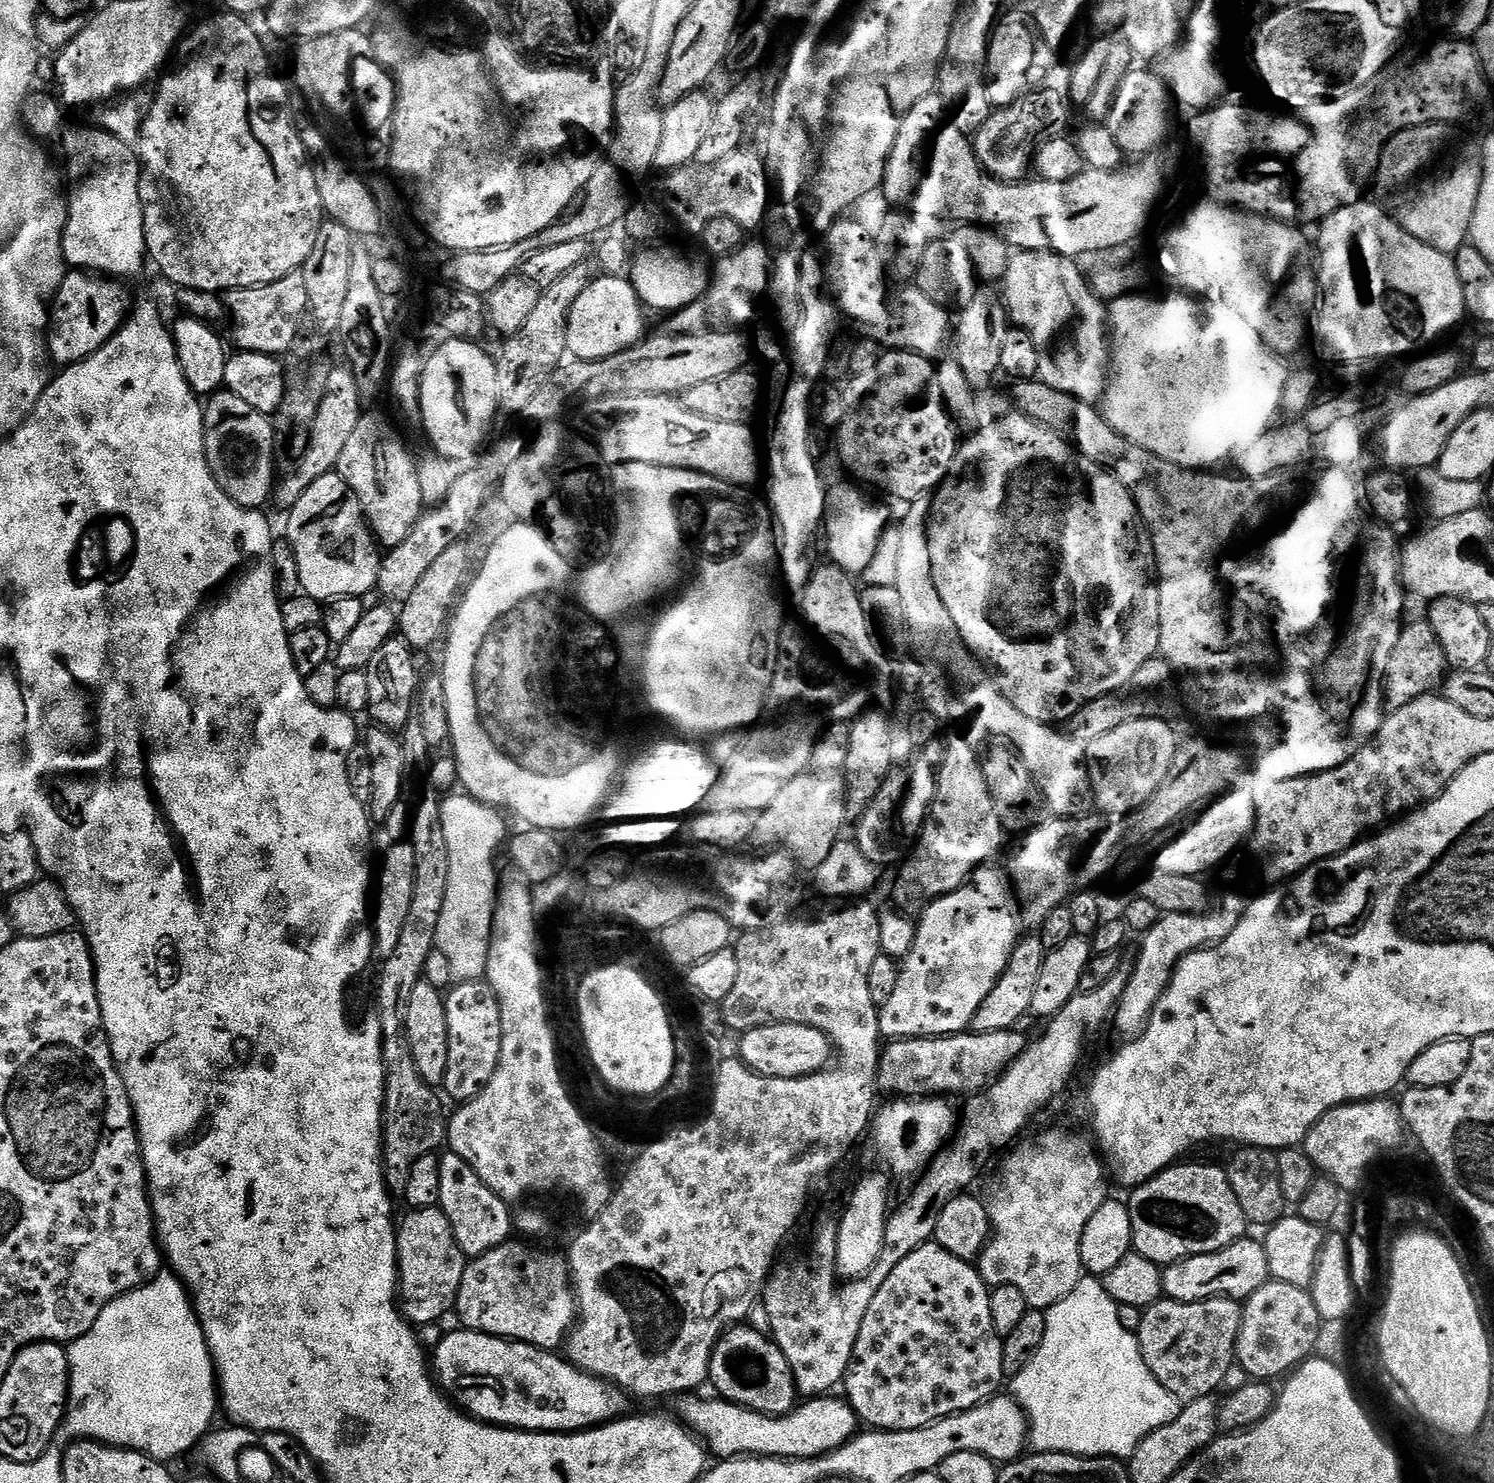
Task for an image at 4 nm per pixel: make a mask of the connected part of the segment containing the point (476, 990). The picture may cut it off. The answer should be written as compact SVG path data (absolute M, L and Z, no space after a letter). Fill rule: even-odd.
M483 979L457 983L445 995L444 1005L446 1030L450 1038L450 1059L446 1062L442 1092L455 1102L472 1100L483 1090L486 1082L494 1078L494 1070L502 1054L502 1010L494 990Z

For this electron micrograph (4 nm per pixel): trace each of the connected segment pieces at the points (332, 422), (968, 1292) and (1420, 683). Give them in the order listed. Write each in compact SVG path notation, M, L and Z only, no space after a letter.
M347 366L333 367L330 379L326 382L326 398L322 398L322 406L318 406L318 418L314 418L314 426L310 434L310 442L306 446L306 454L295 461L292 473L281 479L274 489L274 504L283 510L294 507L302 494L306 494L310 486L323 475L336 472L338 458L342 458L342 449L346 447L346 441L354 435L362 415L360 409L362 397L360 387L354 378L352 369Z
M929 1242L914 1250L914 1254L906 1254L906 1258L902 1258L902 1262L898 1262L898 1266L890 1270L890 1278L882 1282L878 1294L874 1294L874 1302L870 1302L870 1310L866 1310L866 1318L862 1318L862 1330L858 1330L858 1342L854 1342L854 1354L850 1358L848 1373L842 1381L842 1389L844 1388L845 1392L843 1395L856 1411L857 1421L869 1429L885 1432L918 1430L950 1414L970 1410L984 1400L991 1400L997 1395L1001 1391L1000 1383L1006 1380L1006 1373L1002 1366L1003 1345L1003 1339L994 1330L994 1318L990 1314L990 1288L980 1276L979 1267L975 1263L950 1254L950 1250L946 1250L941 1244Z
M1415 620L1405 623L1400 631L1398 646L1394 646L1394 654L1390 658L1388 678L1384 687L1384 703L1395 710L1402 706L1410 706L1414 698L1433 695L1443 685L1450 665L1448 654L1438 634L1432 629L1428 620Z

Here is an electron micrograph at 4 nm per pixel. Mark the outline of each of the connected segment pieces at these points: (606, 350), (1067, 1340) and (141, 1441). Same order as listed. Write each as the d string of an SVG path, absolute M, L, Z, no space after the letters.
M607 274L597 275L586 286L586 290L578 294L578 302L574 302L568 315L568 352L578 360L597 360L610 358L610 354L622 354L622 350L632 348L645 339L644 312L646 313L645 305L640 303L631 279Z
M1081 1278L1078 1286L1074 1286L1074 1290L1070 1290L1070 1294L1066 1294L1066 1298L1062 1298L1057 1304L1050 1305L1044 1312L1044 1317L1046 1318L1046 1338L1042 1338L1042 1346L1038 1346L1038 1354L1034 1354L1034 1358L1030 1358L1030 1362L1026 1362L1026 1366L1021 1372L1017 1372L1011 1377L1012 1389L1010 1389L1012 1399L1018 1401L1020 1409L1028 1417L1028 1440L1031 1447L1033 1444L1033 1449L1036 1452L1065 1452L1075 1456L1130 1458L1134 1454L1138 1442L1142 1442L1142 1438L1146 1438L1146 1434L1158 1430L1158 1426L1166 1426L1166 1422L1174 1422L1174 1418L1182 1407L1181 1401L1177 1400L1174 1394L1170 1394L1170 1390L1166 1390L1166 1386L1162 1386L1162 1382L1158 1382L1158 1378L1154 1378L1154 1374L1150 1374L1150 1366L1146 1366L1146 1362L1142 1358L1142 1350L1140 1343L1136 1341L1136 1333L1126 1330L1126 1326L1122 1326L1120 1305L1110 1298L1110 1294L1104 1289L1104 1285L1099 1279Z
M161 1271L155 1280L111 1300L102 1310L102 1314L98 1314L98 1322L94 1322L94 1326L90 1326L90 1330L85 1336L67 1345L66 1351L70 1379L68 1382L68 1407L58 1433L61 1441L63 1439L64 1442L75 1442L82 1439L99 1440L101 1444L110 1444L118 1448L133 1448L136 1452L144 1452L153 1460L172 1462L175 1456L188 1451L191 1447L193 1449L213 1427L212 1419L216 1416L216 1408L218 1412L216 1365L212 1363L212 1352L204 1337L204 1327L196 1316L195 1308L192 1307L192 1298L188 1295L188 1289L184 1287L184 1281L175 1272Z

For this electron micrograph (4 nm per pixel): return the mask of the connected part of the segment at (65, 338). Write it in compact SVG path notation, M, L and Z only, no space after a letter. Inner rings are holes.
M72 270L65 275L50 308L54 331L47 337L47 341L48 355L53 365L80 364L119 332L121 324L130 312L128 292L120 284L123 283L119 279L89 274L84 270Z

